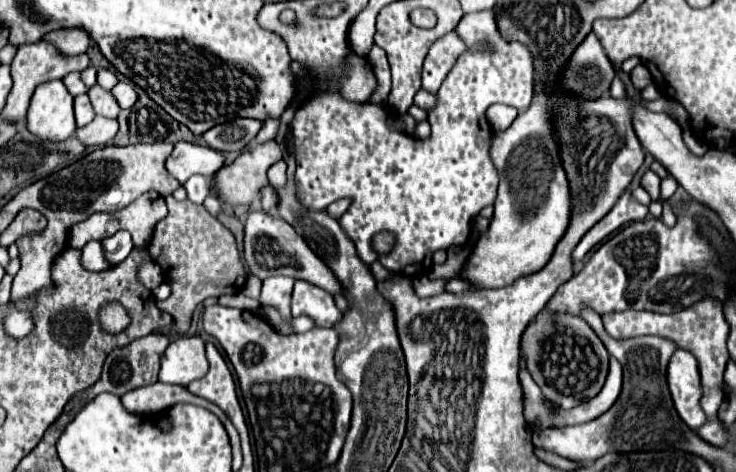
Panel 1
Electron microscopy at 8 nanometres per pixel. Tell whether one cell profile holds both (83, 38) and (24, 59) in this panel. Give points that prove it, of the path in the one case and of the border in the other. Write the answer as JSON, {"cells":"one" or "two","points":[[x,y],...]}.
{"cells":"two","points":[[42,39],[45,42],[50,42],[50,45],[55,46],[55,48],[61,54],[63,54],[63,56],[76,56],[77,54],[87,53]]}

